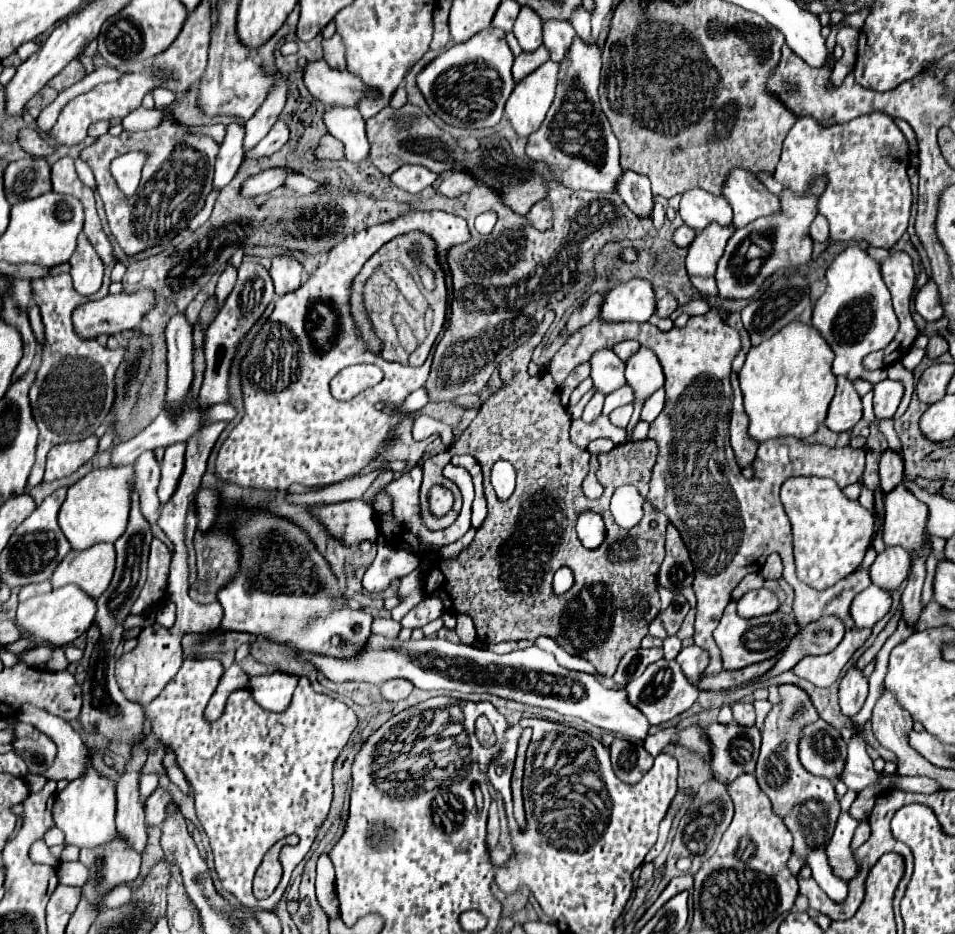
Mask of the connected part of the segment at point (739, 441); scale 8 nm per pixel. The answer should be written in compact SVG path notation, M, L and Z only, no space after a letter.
M731 373L731 387L733 387L733 407L730 413L730 445L735 451L737 463L741 467L749 467L755 459L759 443L747 435L749 427L749 417L743 409L743 395L737 383L737 373Z

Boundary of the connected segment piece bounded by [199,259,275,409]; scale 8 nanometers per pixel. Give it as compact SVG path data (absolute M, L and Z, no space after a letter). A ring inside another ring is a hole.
M243 259L243 265L239 267L239 279L235 289L231 291L231 295L227 297L227 303L223 305L223 309L219 311L217 319L209 325L207 335L205 335L205 359L207 359L207 369L205 369L205 379L203 379L203 387L199 393L199 407L207 409L211 405L217 403L229 403L231 393L229 393L229 369L233 363L233 357L237 353L239 343L243 341L243 337L249 333L249 329L261 319L263 311L267 309L267 305L275 299L273 293L273 283L269 277L269 271L265 271L257 261L253 259ZM253 283L263 283L261 289L245 293L247 287L251 287Z

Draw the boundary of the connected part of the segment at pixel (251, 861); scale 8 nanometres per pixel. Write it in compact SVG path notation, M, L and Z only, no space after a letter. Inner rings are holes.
M185 659L165 691L147 705L145 717L151 721L155 737L175 751L177 763L193 789L197 817L209 835L223 887L247 907L273 911L293 869L309 852L321 821L329 813L333 765L357 727L357 715L345 703L315 693L309 679L301 677L285 713L261 709L247 689L239 689L229 695L223 715L207 723L203 709L221 675L223 665L217 659ZM289 833L299 835L299 843L281 851L281 883L275 893L257 899L251 893L253 875L265 851Z

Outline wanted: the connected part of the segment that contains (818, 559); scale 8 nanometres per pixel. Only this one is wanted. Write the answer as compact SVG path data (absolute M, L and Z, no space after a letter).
M819 477L787 479L781 487L781 503L793 527L797 575L803 583L821 591L861 565L875 533L875 519L859 501L847 499L835 481Z

